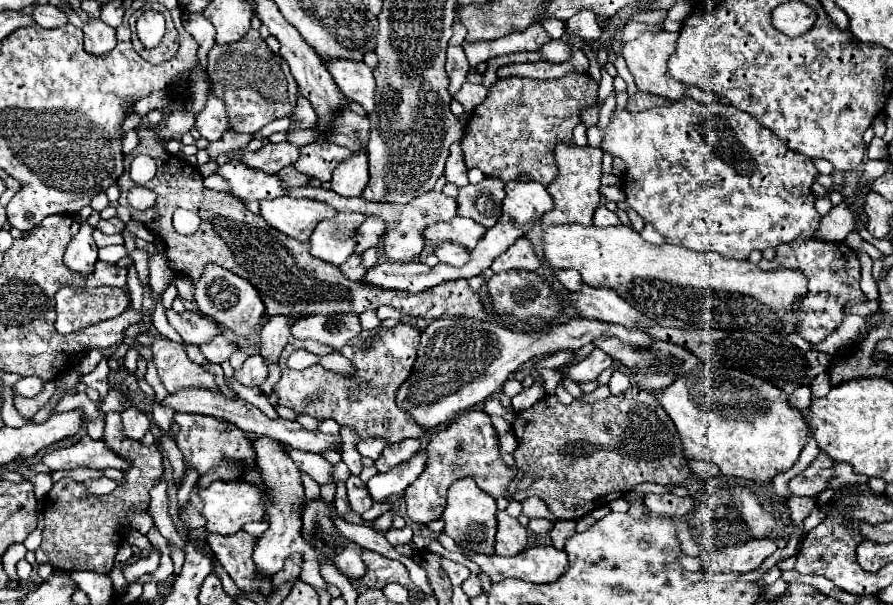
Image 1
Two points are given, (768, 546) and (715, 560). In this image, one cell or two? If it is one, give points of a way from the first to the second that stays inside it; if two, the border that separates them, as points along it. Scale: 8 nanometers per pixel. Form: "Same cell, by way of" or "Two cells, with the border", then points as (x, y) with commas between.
Same cell, by way of (741, 553)

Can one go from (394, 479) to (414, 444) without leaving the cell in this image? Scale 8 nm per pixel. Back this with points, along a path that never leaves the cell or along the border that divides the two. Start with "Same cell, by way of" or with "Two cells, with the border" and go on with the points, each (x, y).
Two cells, with the border (379, 472), (386, 473), (386, 471), (390, 471), (390, 469), (410, 459), (412, 455), (415, 455), (420, 450)

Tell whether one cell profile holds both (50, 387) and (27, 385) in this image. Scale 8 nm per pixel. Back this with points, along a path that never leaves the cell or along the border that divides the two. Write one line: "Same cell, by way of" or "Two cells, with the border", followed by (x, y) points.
Two cells, with the border (14, 392), (17, 392), (18, 394), (27, 398), (33, 398), (43, 391), (45, 387), (45, 382)

